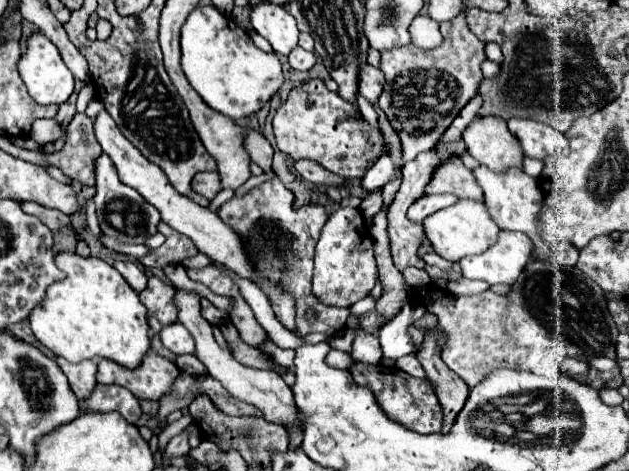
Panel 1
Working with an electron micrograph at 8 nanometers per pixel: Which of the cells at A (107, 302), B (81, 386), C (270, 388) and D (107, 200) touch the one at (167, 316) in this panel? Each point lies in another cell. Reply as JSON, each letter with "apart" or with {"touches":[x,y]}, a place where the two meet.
{"A":{"touches":[145,313]},"B":"apart","C":{"touches":[174,305]},"D":"apart"}

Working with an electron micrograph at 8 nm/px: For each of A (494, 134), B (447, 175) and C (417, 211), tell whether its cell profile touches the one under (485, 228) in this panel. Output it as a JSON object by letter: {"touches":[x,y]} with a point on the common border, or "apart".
{"A":"apart","B":{"touches":[471,198]},"C":{"touches":[439,210]}}

